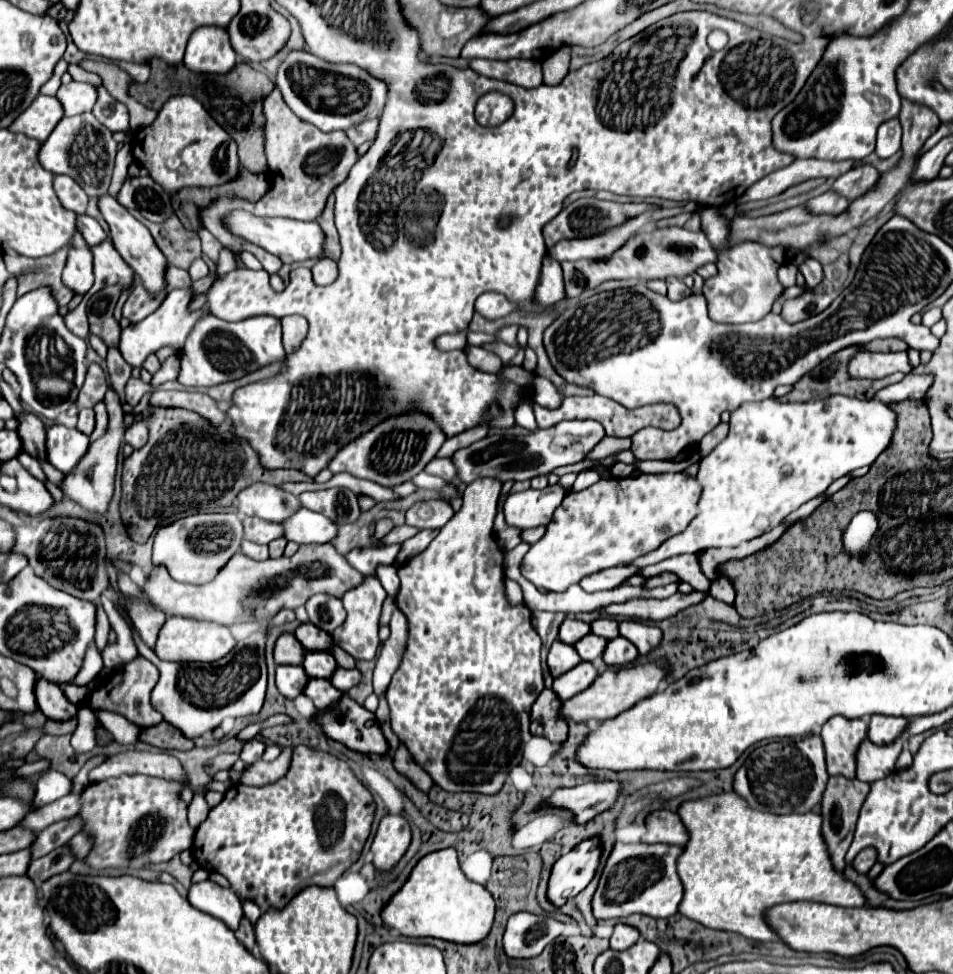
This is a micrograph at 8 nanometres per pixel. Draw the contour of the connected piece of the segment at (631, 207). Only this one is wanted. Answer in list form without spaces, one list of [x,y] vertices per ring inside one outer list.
[[[578,198],[576,202],[568,204],[554,220],[550,220],[544,226],[544,240],[546,246],[552,248],[556,242],[560,240],[572,240],[572,238],[588,238],[588,236],[596,236],[602,234],[614,226],[622,226],[624,222],[632,220],[632,216],[640,216],[642,212],[648,210],[660,210],[662,206],[656,204],[618,204],[618,202],[602,202],[598,198]]]

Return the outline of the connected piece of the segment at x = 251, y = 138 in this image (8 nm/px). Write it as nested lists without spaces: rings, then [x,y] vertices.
[[[152,60],[150,66],[152,66],[150,80],[144,84],[132,82],[132,86],[130,86],[130,94],[138,102],[142,102],[144,106],[148,106],[152,110],[160,110],[164,106],[164,102],[168,102],[168,98],[172,98],[172,96],[180,96],[180,94],[194,96],[196,100],[200,100],[200,104],[206,106],[206,110],[212,114],[212,118],[238,144],[240,164],[246,170],[252,170],[256,174],[268,172],[268,162],[266,162],[266,154],[264,154],[264,112],[262,112],[262,104],[264,104],[264,98],[274,90],[274,84],[270,82],[270,78],[266,74],[252,70],[244,62],[238,62],[238,66],[230,74],[224,74],[224,76],[194,74],[188,68],[184,68],[184,64],[172,68],[172,66],[164,64],[162,60]]]

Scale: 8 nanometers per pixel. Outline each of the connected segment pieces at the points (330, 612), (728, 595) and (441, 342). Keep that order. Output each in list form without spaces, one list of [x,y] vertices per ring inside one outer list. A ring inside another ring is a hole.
[[[316,594],[316,596],[308,598],[306,612],[308,612],[310,622],[326,632],[336,630],[346,618],[342,600],[336,596],[328,596],[328,594]]]
[[[716,578],[712,582],[710,596],[716,598],[716,600],[722,600],[726,604],[732,604],[734,602],[734,588],[732,588],[732,584],[726,578]]]
[[[458,332],[458,334],[444,334],[438,336],[434,340],[434,346],[442,352],[450,352],[450,350],[464,350],[466,348],[466,332]]]

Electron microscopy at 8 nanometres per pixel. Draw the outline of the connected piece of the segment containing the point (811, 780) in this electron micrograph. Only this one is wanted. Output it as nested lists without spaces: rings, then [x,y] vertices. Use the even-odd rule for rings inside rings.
[[[800,736],[782,738],[752,750],[748,760],[734,774],[734,792],[738,792],[748,806],[772,814],[806,814],[820,804],[826,790],[828,772],[824,762],[822,738]]]

